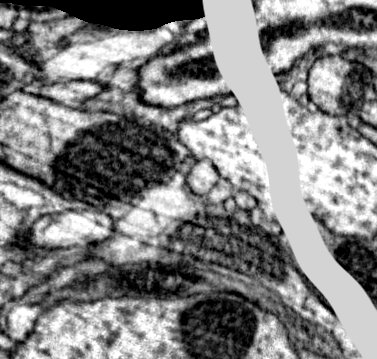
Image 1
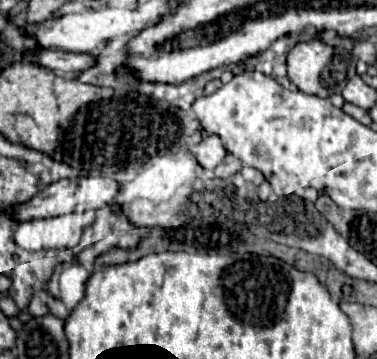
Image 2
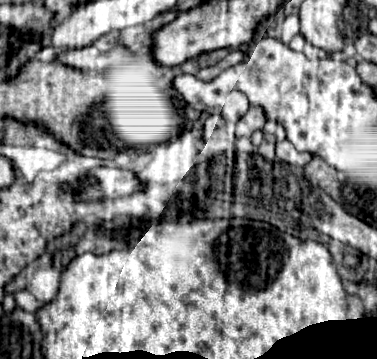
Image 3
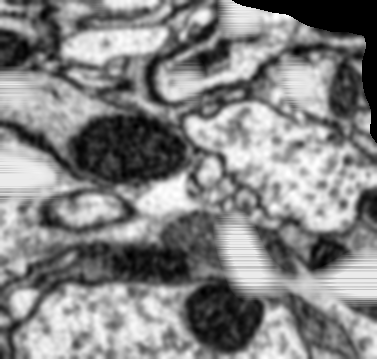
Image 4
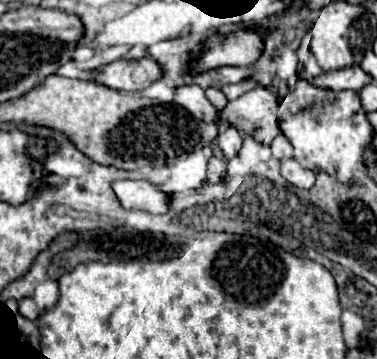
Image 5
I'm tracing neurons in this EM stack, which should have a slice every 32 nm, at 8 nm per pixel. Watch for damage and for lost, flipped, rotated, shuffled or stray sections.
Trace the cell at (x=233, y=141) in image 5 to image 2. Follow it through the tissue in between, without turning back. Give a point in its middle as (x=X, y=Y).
(x=209, y=153)

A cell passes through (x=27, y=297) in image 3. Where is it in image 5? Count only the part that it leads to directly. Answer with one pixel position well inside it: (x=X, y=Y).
(x=29, y=309)

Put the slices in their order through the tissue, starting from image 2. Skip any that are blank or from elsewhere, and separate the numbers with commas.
2, 1, 4, 3, 5

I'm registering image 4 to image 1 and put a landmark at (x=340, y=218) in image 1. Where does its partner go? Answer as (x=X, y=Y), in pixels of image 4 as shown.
(x=317, y=220)

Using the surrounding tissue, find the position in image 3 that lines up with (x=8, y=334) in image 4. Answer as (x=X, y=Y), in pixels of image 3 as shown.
(x=38, y=319)

